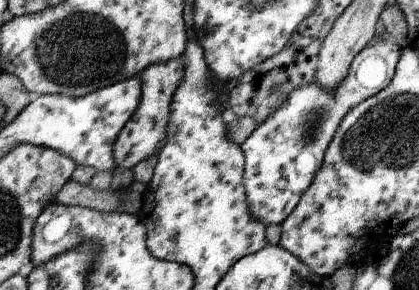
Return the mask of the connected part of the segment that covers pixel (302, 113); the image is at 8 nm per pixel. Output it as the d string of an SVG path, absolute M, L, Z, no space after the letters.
M378 40L376 44L367 45L351 63L347 76L334 89L324 89L317 80L293 89L286 101L276 108L255 130L240 144L244 151L244 182L250 209L254 217L265 224L281 224L297 206L302 194L313 182L315 173L323 166L327 152L335 134L339 131L344 116L353 107L371 98L389 86L396 74L396 64L403 55L402 49L393 40Z

